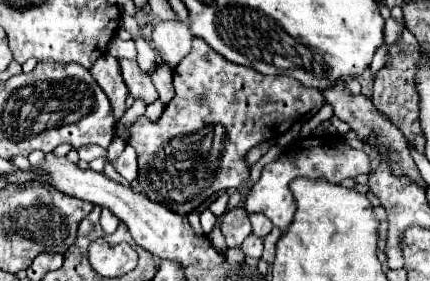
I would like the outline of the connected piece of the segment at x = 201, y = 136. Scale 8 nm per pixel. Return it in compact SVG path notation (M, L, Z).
M196 37L190 53L173 70L173 84L175 97L165 107L161 121L149 123L141 117L131 127L129 145L139 157L141 191L183 215L219 191L241 187L251 171L245 161L247 153L263 141L277 139L289 129L289 123L325 103L321 91L309 91L285 75L269 77L231 63Z

